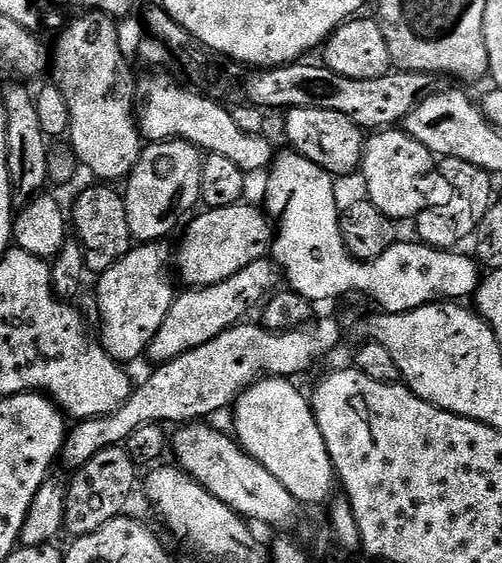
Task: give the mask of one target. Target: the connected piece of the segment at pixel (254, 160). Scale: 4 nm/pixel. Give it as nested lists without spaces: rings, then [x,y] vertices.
[[[145,74],[135,84],[137,128],[146,141],[185,140],[200,148],[202,153],[222,156],[235,162],[235,166],[247,174],[264,173],[272,165],[275,148],[265,141],[264,135],[252,136],[247,134],[247,130],[239,130],[232,111],[226,105],[207,98],[184,83],[176,84],[161,75],[165,74]]]

